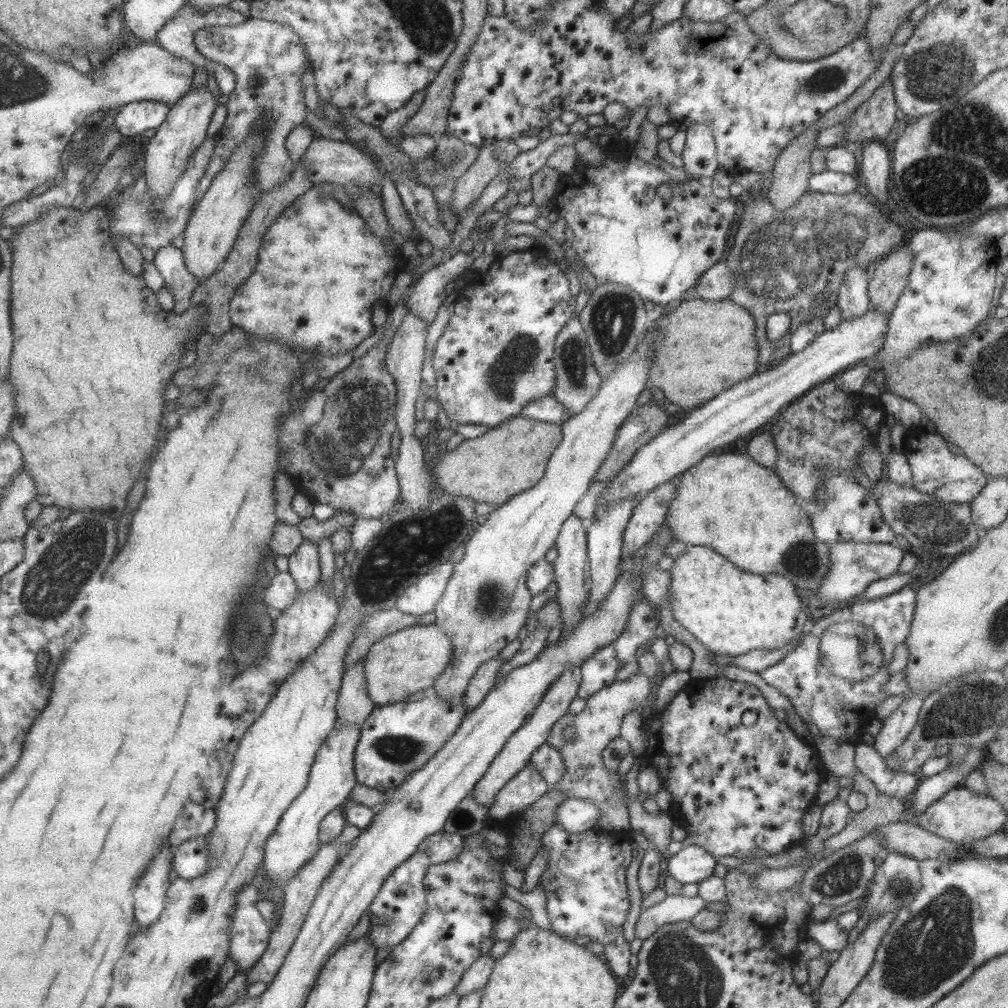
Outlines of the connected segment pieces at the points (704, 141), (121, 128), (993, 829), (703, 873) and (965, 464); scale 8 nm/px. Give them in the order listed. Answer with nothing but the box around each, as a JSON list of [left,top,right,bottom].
[[681,123,718,180],[113,100,169,135],[914,786,1007,845],[666,844,717,885],[905,434,989,504]]

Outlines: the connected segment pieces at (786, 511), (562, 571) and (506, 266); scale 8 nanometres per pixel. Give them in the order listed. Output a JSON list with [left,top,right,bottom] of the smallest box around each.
[[665,453,830,592],[552,514,588,638],[432,252,575,427]]

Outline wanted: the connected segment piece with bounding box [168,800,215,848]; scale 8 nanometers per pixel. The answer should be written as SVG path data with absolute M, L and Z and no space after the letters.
M185 800L183 809L177 815L175 824L169 833L168 843L176 848L187 839L207 834L213 826L215 826L214 809Z

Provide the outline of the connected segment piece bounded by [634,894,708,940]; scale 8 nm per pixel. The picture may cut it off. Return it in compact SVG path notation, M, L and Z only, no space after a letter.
M698 894L689 898L681 895L666 895L659 903L641 910L634 925L634 936L645 940L665 923L690 921L697 911L707 906L707 903Z

